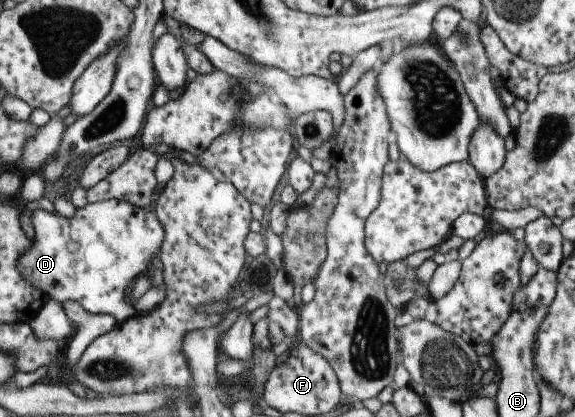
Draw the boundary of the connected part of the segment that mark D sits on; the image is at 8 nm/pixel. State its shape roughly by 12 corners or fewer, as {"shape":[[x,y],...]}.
{"shape":[[38,209],[17,268],[46,300],[120,324],[159,254],[152,210]]}

